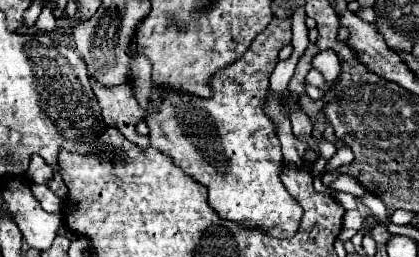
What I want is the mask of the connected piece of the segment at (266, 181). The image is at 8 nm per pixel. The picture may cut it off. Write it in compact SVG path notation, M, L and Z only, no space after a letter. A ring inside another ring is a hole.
M273 18L271 24L251 42L247 52L237 58L233 64L225 66L223 70L215 72L209 78L211 96L201 98L195 94L183 94L179 90L163 88L159 92L159 100L155 102L157 112L151 114L151 94L153 94L153 80L151 80L151 62L147 56L139 52L139 48L131 46L131 60L129 60L129 84L133 90L133 96L137 98L139 106L145 110L145 122L149 126L149 140L151 146L161 150L163 154L169 154L175 164L179 164L187 174L195 176L201 184L209 190L209 206L217 210L221 218L239 222L243 226L261 226L269 234L277 238L291 238L295 230L299 228L301 220L301 206L293 200L293 196L285 190L283 182L279 180L279 170L283 164L281 144L279 138L269 122L269 118L263 114L263 94L267 94L269 88L269 76L279 62L277 54L279 50L291 42L291 18Z

